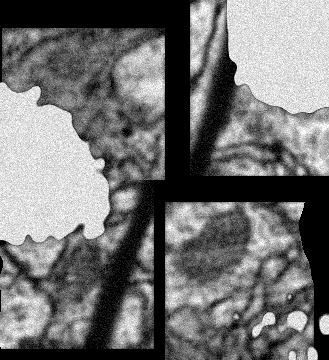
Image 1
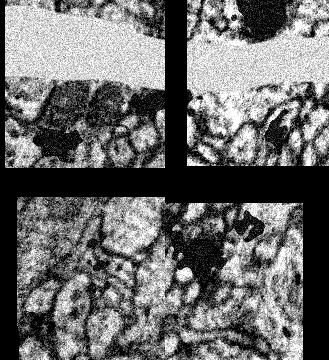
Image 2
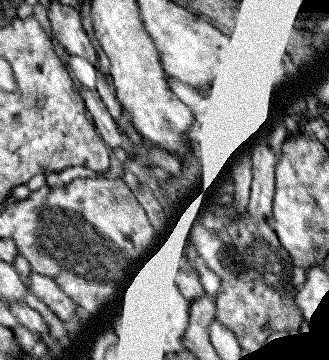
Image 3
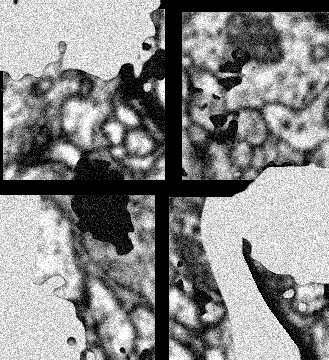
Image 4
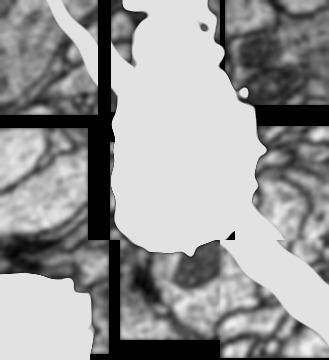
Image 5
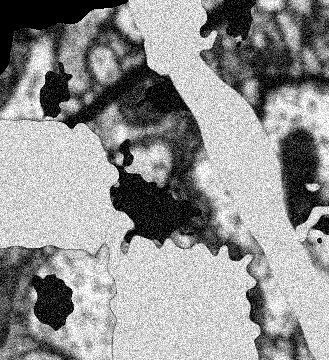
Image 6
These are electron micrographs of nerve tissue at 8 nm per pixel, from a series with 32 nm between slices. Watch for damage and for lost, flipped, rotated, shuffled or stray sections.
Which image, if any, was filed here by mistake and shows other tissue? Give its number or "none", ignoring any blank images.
6

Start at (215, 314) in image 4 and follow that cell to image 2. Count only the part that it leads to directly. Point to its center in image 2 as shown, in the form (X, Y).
(121, 156)

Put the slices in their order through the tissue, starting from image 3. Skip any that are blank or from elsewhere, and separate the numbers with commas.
3, 1, 2, 5, 4

